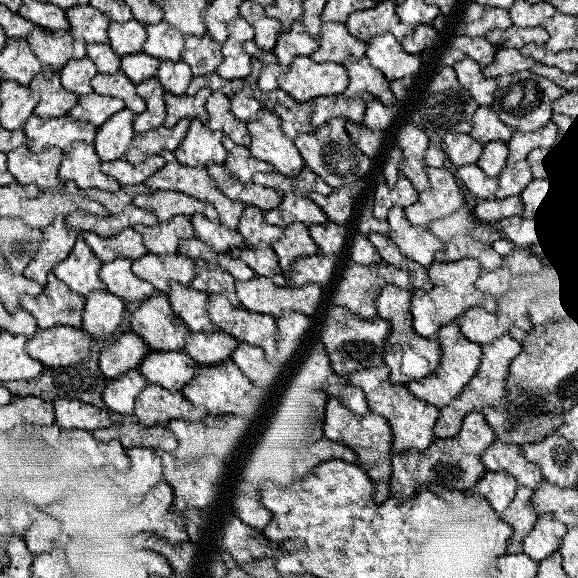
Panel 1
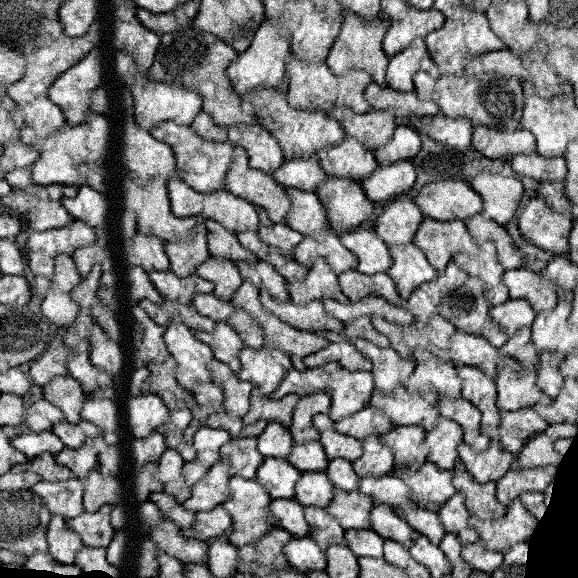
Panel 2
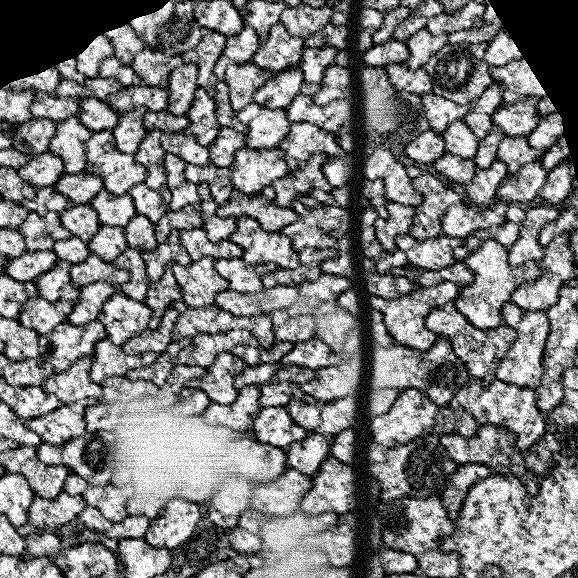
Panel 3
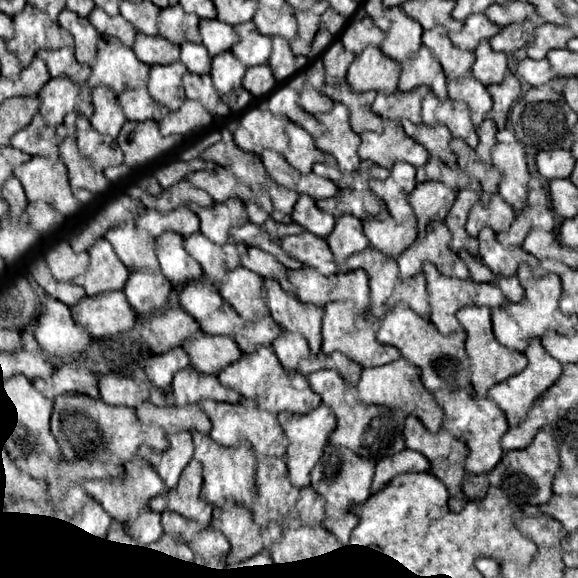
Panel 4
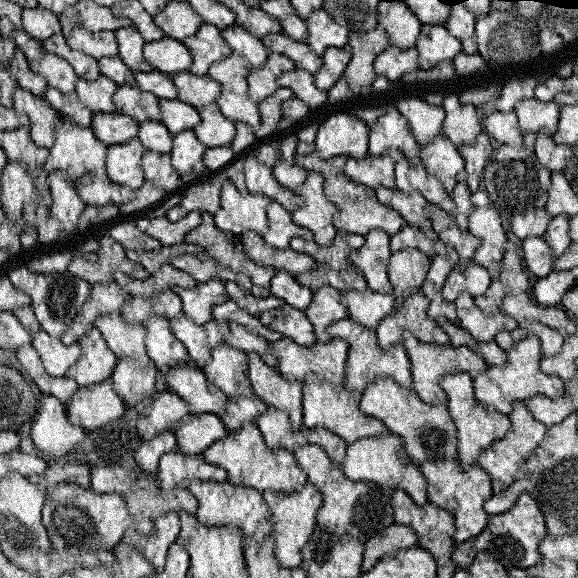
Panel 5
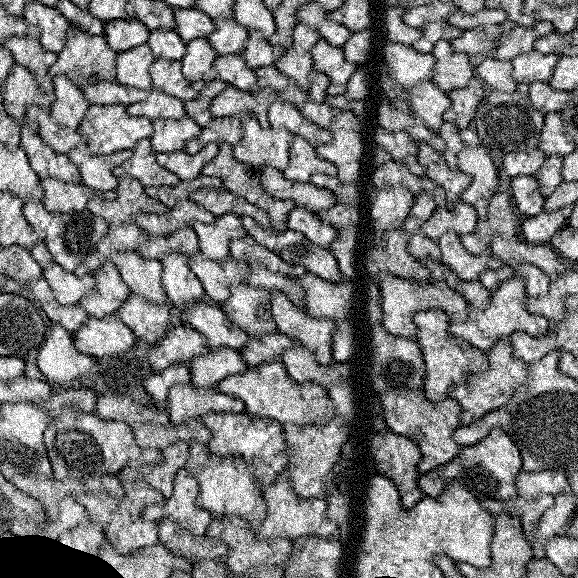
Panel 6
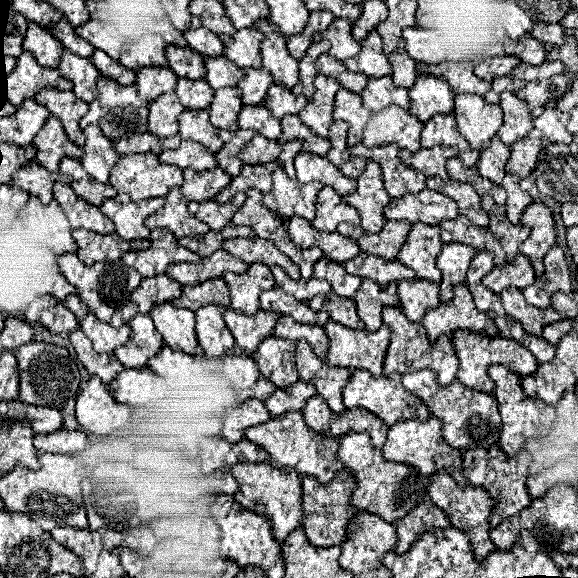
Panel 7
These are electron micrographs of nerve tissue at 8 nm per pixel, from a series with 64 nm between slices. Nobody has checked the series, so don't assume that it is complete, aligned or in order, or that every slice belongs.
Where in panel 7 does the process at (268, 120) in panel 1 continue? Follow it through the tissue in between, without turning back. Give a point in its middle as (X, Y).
(370, 198)

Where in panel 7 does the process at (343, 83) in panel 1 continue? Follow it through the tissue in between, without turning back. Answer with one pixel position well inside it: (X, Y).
(395, 125)

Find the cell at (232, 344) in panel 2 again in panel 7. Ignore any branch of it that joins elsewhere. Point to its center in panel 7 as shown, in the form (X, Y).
(330, 209)

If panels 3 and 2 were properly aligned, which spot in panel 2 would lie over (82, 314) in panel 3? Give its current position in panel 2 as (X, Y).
(378, 418)

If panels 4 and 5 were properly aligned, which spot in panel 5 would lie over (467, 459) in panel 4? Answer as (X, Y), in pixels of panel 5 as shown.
(453, 527)

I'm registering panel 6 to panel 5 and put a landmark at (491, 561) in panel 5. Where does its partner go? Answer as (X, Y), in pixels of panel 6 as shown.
(461, 491)

